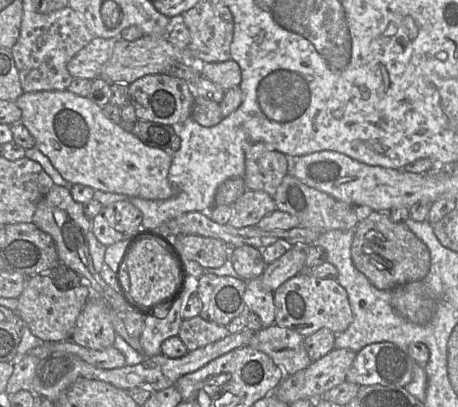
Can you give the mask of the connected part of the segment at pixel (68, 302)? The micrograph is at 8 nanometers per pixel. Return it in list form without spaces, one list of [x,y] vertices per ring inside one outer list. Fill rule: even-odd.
[[[40,273],[27,278],[24,290],[17,298],[16,312],[32,334],[43,342],[71,340],[76,320],[92,294],[86,283],[70,290],[60,290],[53,283],[49,273]]]

